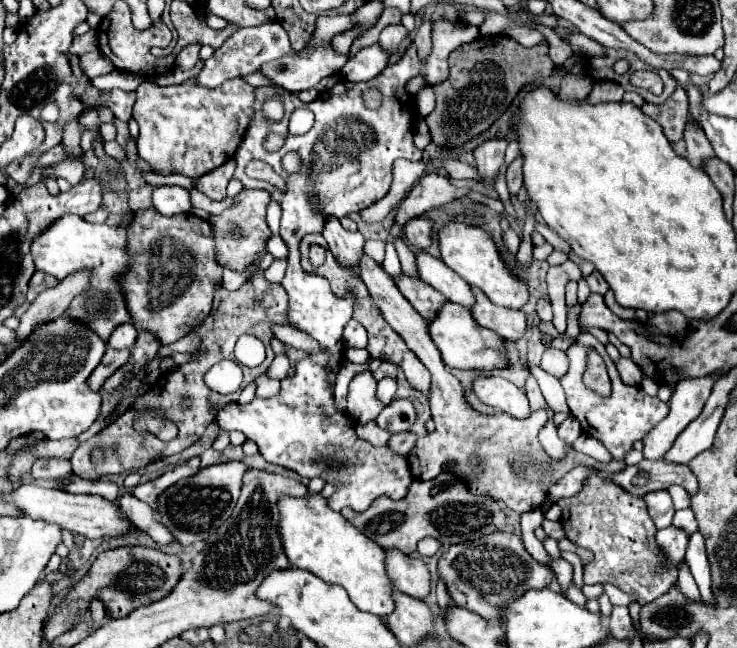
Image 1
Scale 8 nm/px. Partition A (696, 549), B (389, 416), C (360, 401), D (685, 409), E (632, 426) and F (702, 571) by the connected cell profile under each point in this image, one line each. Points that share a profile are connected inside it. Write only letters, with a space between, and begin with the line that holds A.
A F
B
C
D
E

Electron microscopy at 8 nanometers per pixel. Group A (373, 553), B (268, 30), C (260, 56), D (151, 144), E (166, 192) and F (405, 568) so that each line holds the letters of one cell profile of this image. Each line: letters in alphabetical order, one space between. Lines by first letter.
A
B C
D
E
F

